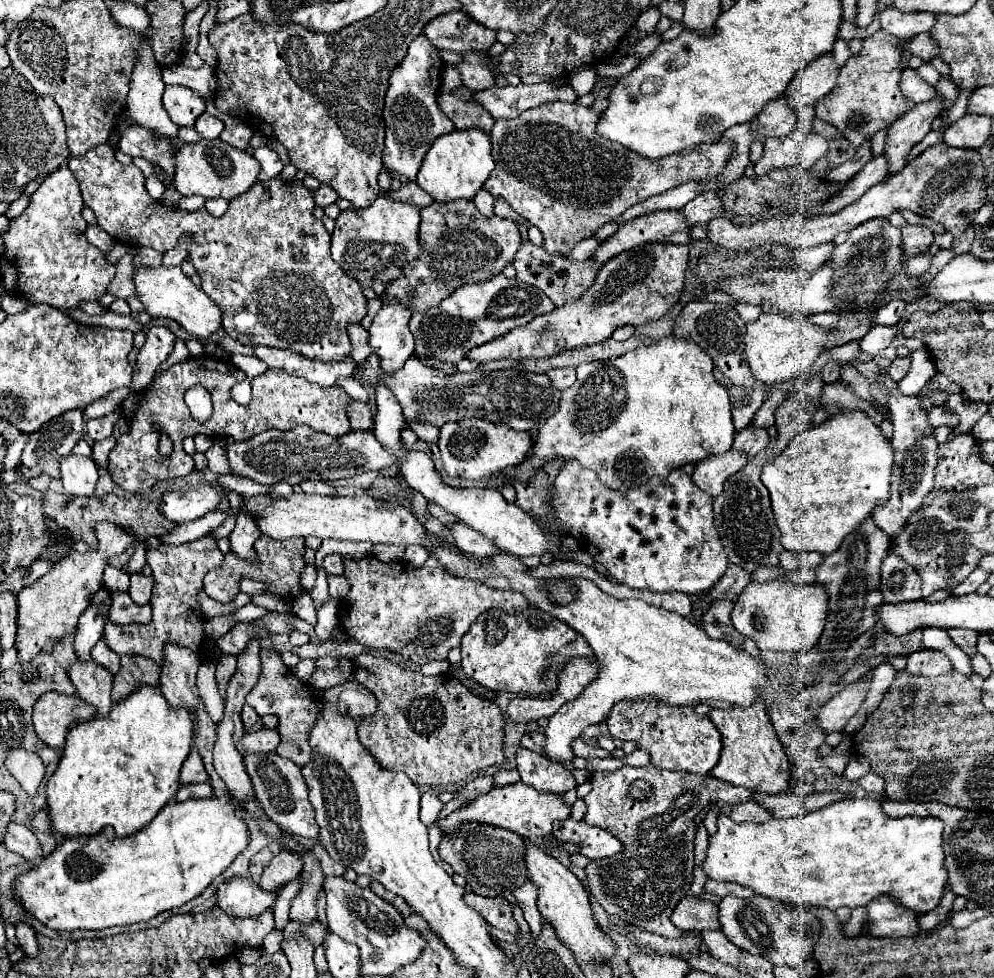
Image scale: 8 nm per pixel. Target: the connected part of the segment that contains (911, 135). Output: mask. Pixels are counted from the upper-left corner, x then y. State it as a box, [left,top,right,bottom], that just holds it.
[885,93,945,173]

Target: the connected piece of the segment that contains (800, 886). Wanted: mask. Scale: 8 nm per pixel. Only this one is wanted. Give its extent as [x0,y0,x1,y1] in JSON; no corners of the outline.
[703,797,947,913]

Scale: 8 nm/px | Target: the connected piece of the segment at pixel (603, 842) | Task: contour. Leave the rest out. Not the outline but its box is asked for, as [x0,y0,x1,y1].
[553,819,623,859]

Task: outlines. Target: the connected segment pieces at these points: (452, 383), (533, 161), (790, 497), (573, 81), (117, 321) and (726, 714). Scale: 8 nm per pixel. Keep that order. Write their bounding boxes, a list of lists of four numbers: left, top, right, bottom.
[[353,353,561,431],[483,101,731,255],[761,411,891,555],[569,67,597,97],[87,311,141,333],[709,703,789,793]]

